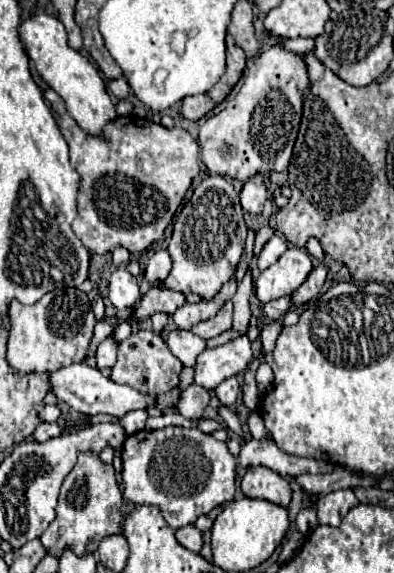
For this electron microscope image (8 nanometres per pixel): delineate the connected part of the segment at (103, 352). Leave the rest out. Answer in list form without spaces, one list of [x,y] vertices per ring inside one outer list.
[[[110,334],[110,336],[98,346],[98,352],[96,352],[98,368],[100,368],[100,370],[112,368],[114,362],[116,362],[116,354],[118,354],[118,340],[114,338],[114,334]]]

